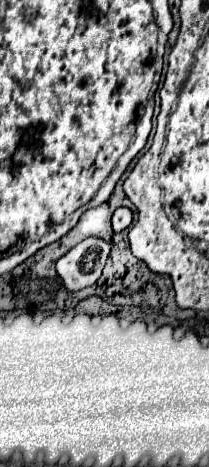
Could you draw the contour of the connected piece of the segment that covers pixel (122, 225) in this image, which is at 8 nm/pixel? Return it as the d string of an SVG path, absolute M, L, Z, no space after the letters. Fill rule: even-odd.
M117 208L113 212L113 232L123 232L131 224L131 210L129 208Z

